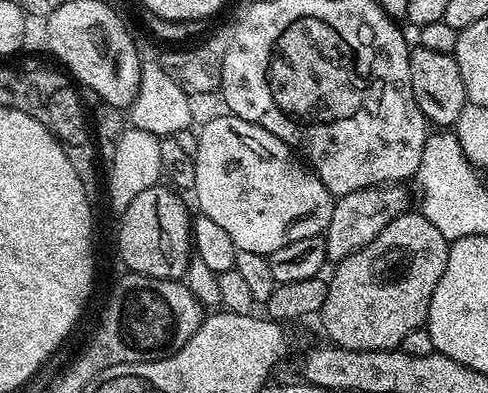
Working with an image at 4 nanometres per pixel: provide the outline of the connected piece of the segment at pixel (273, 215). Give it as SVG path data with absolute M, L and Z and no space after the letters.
M230 114L222 115L213 117L203 129L198 129L197 132L199 145L194 154L195 186L193 195L195 195L196 202L199 203L198 211L204 216L213 218L213 222L217 222L217 226L223 227L225 234L229 234L229 238L233 238L238 251L252 252L265 257L270 256L273 250L281 250L281 246L289 246L289 242L297 242L300 238L323 236L329 226L329 218L333 218L333 206L336 202L336 197L332 196L331 191L319 181L314 171L292 149L288 148L285 142L281 142L273 134L269 134L269 130L265 130L253 122L245 122L241 118Z

